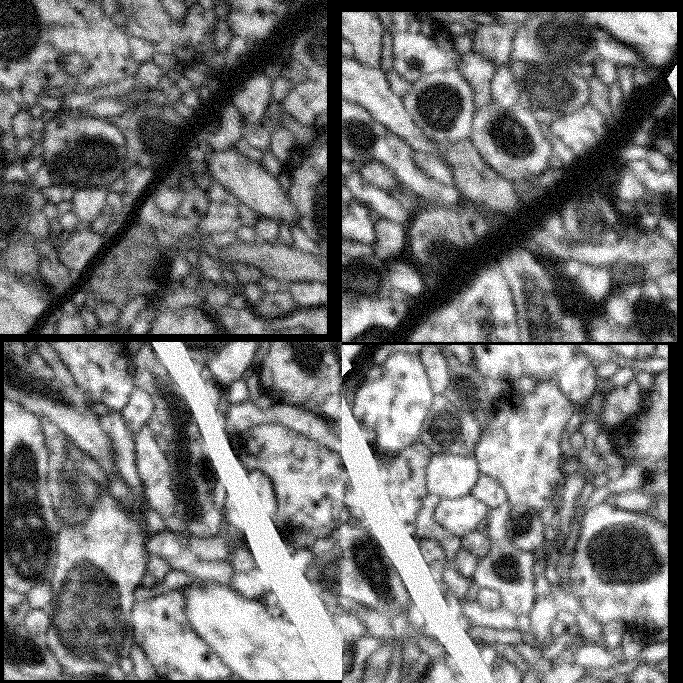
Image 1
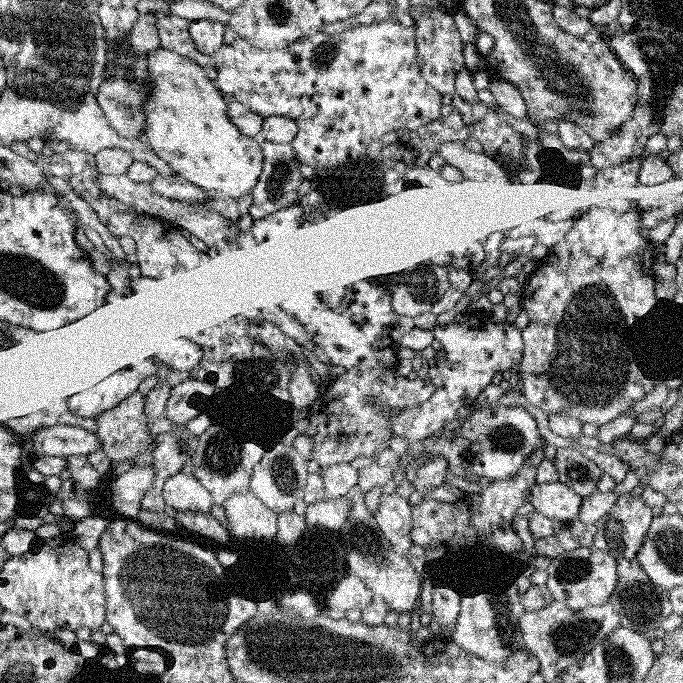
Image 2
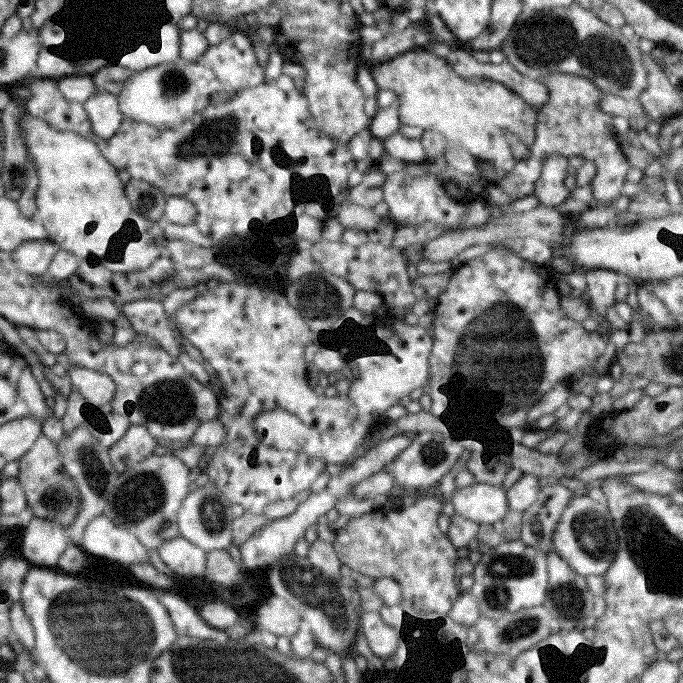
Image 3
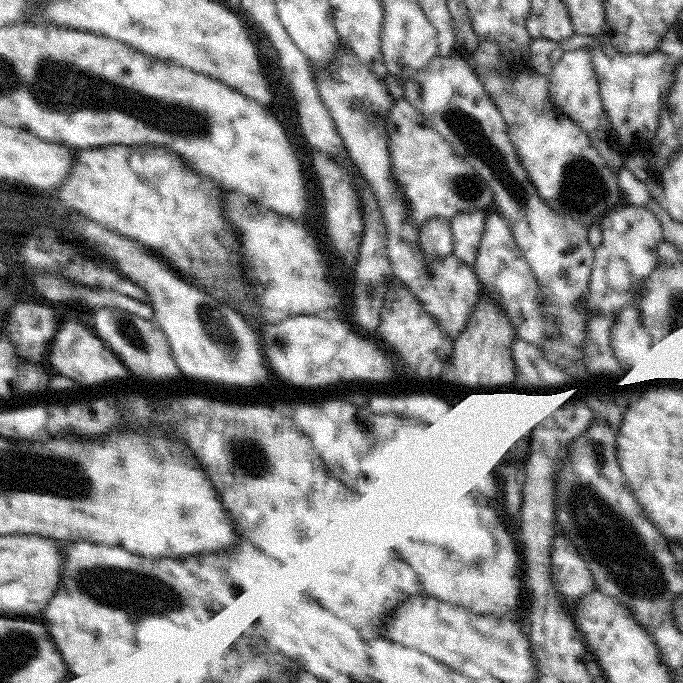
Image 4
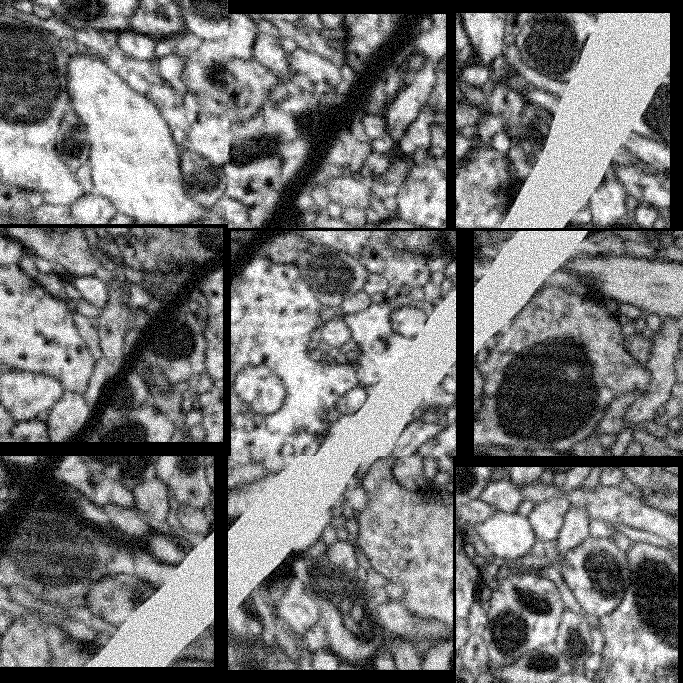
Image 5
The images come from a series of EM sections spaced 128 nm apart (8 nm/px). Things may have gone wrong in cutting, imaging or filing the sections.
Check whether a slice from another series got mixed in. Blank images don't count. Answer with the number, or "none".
4

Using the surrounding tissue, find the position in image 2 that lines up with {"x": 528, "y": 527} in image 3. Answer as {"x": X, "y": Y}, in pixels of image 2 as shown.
{"x": 609, "y": 535}

